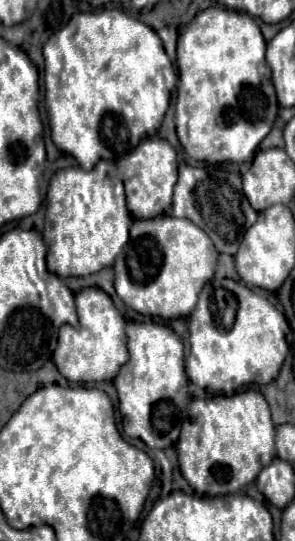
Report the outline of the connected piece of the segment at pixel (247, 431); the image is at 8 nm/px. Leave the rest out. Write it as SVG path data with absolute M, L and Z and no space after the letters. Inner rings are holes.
M256 391L236 393L232 397L216 395L210 399L194 399L188 405L188 419L182 425L176 453L180 471L196 493L214 497L238 493L262 471L266 455L268 463L276 457L274 423L266 399ZM264 435L268 435L268 449Z

